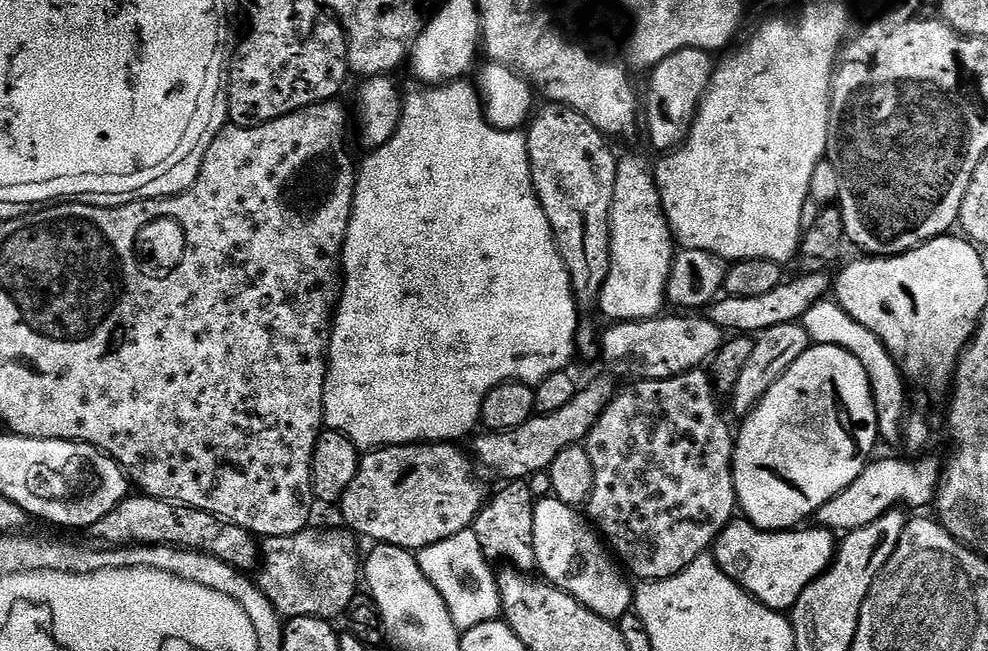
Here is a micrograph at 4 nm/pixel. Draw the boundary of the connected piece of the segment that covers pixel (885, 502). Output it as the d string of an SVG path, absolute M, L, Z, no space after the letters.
M928 455L908 458L912 460L873 459L864 467L862 474L858 474L858 478L854 478L854 482L846 486L846 490L834 494L830 502L822 505L815 514L815 523L831 532L847 534L854 530L862 530L862 526L870 526L870 522L878 522L882 514L899 509L901 506L905 509L924 508L928 504L929 507L940 491L942 464L941 461L938 462Z

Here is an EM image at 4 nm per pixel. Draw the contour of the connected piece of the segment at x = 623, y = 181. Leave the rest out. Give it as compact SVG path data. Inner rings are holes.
M640 152L621 155L617 159L614 202L611 203L610 214L610 240L610 270L600 292L599 311L602 310L608 316L607 319L614 322L652 320L661 315L667 303L669 272L676 253L676 243L668 220L664 216L653 163Z

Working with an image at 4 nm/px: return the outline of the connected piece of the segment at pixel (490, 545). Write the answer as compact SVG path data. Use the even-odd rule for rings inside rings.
M514 480L503 485L504 489L496 497L489 499L470 529L482 546L484 557L489 562L505 560L511 566L525 574L537 567L534 550L534 510L536 500L532 496L531 483Z

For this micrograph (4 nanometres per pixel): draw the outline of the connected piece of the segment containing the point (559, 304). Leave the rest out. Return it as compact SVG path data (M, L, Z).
M467 79L453 80L439 86L420 86L417 92L405 95L400 110L400 122L392 137L381 144L379 148L373 148L367 154L364 165L358 168L356 178L356 191L352 198L352 217L348 223L348 233L344 239L344 259L342 261L342 287L340 290L340 303L337 304L332 321L332 337L328 343L328 373L326 374L326 386L324 387L324 423L331 431L340 432L348 436L357 448L361 450L375 450L377 448L389 448L395 444L423 444L425 442L460 442L463 436L471 437L477 431L481 423L480 411L484 405L486 394L494 390L499 384L515 382L518 384L541 384L550 374L563 372L569 367L572 356L574 357L574 345L576 343L576 329L578 327L578 305L572 290L572 283L568 277L568 268L562 262L560 251L556 245L556 236L552 232L550 222L538 202L538 194L534 190L532 171L530 170L530 158L528 157L528 137L520 130L505 130L495 128L487 118L486 109L482 103L482 97L475 83L468 84Z

